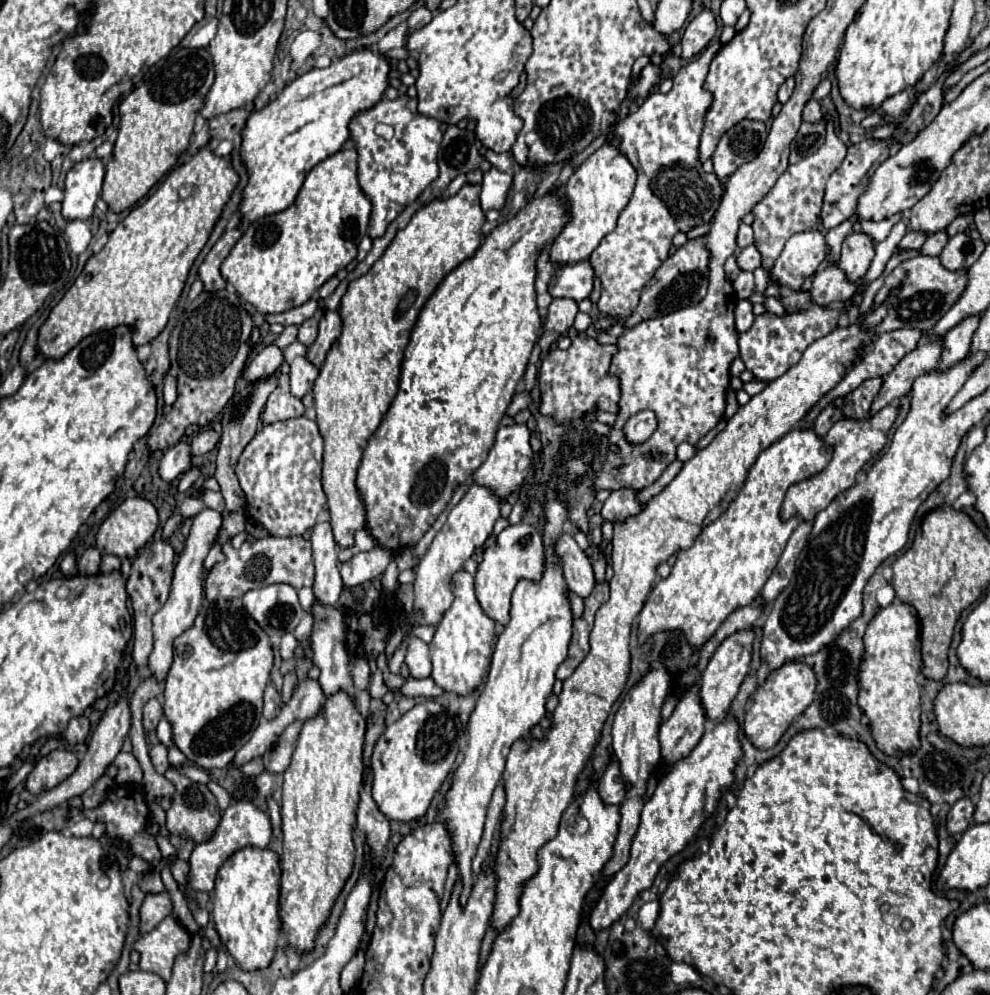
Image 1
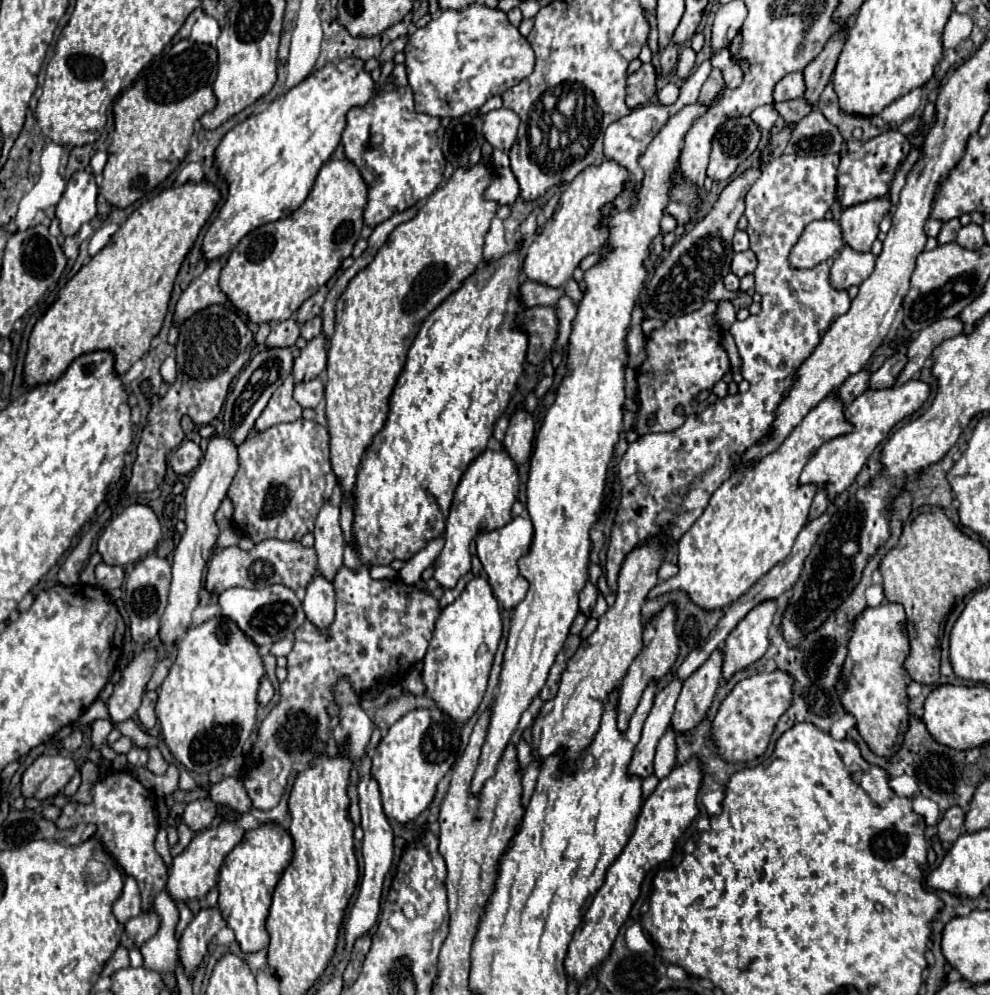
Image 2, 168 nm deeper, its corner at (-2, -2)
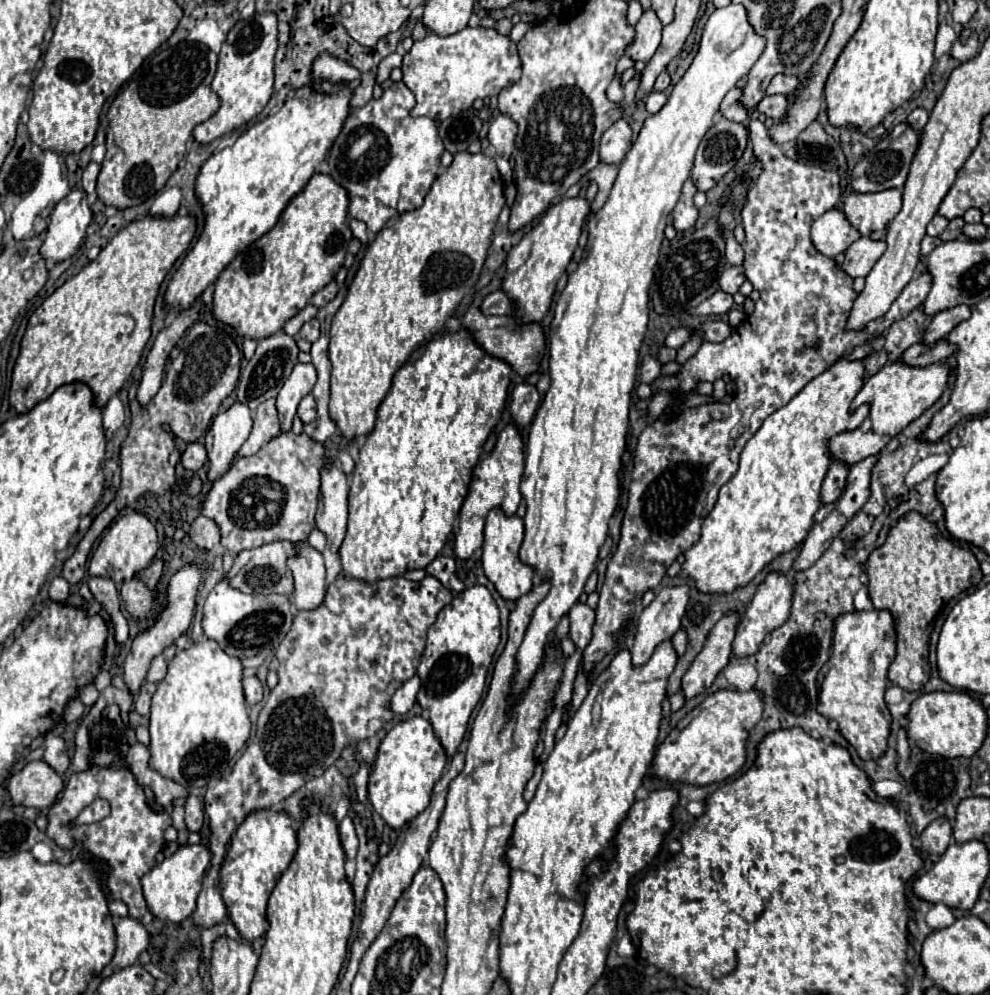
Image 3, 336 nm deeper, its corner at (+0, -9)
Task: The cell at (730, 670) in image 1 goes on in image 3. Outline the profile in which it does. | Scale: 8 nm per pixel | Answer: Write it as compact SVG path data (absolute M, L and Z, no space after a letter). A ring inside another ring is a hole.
M770 573L770 577L762 583L762 589L758 589L758 593L754 595L754 601L750 603L750 609L746 609L746 613L738 621L736 639L732 643L734 657L756 655L762 641L764 641L764 637L770 631L774 631L776 627L780 627L786 621L786 617L790 615L790 601L792 601L792 583L790 583L790 579L782 573Z

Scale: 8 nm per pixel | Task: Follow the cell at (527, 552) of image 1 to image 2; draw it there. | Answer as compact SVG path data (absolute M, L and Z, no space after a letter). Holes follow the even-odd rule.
M524 516L512 518L504 528L484 530L484 534L476 536L478 558L488 574L488 582L494 590L494 596L498 598L500 606L506 610L516 608L528 592L528 582L526 582L526 578L520 576L520 570L518 570L518 558L528 552L530 542L532 542L532 522L528 522L528 518L524 518Z

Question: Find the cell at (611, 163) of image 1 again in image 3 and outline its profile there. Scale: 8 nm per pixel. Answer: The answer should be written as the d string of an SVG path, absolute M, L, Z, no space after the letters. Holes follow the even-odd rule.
M586 197L562 199L546 211L542 221L530 233L526 233L516 247L510 249L506 259L506 281L502 283L502 289L518 301L520 309L516 311L516 317L520 323L542 321L542 317L548 313L558 279L566 273L566 267L578 247L582 227L588 213L592 211L590 207L592 201Z

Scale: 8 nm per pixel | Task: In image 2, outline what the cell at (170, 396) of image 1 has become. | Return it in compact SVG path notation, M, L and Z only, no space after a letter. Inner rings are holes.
M168 356L168 358L164 360L160 372L162 372L162 380L164 380L164 382L172 384L172 382L176 380L176 360L174 356Z

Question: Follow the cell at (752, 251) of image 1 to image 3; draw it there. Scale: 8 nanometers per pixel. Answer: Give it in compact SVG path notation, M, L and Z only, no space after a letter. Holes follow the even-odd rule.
M730 265L730 267L726 267L726 271L720 277L720 287L722 287L722 291L734 295L734 293L738 293L738 289L744 281L746 281L744 267L742 265Z

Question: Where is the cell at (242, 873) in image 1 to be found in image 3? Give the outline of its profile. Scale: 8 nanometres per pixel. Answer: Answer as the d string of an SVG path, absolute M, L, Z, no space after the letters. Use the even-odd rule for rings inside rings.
M262 811L250 813L246 821L236 829L230 851L220 869L220 891L226 903L230 921L236 925L240 937L248 943L254 943L268 931L266 921L266 905L272 889L276 887L282 871L288 869L294 853L298 849L296 831L292 827L292 819L278 811Z

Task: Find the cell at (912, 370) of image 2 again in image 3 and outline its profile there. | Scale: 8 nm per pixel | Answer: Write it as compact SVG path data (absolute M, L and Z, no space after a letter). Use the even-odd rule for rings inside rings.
M960 305L958 309L948 309L942 311L938 315L932 317L928 329L924 331L924 345L934 345L938 339L944 339L958 323L966 321L970 317L970 309L966 309L966 305Z

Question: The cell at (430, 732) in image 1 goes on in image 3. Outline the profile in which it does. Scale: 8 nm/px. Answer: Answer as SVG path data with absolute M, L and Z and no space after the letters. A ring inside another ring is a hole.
M416 715L396 723L382 739L370 773L368 799L372 809L392 829L400 829L426 809L432 787L442 777L446 763L446 751L440 739L434 735L434 729L428 719Z

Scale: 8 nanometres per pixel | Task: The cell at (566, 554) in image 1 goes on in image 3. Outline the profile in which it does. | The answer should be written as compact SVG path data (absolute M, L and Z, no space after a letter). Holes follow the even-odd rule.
M578 601L570 609L568 619L570 619L570 639L576 643L578 651L584 651L592 639L592 627L596 621L596 613L586 603Z

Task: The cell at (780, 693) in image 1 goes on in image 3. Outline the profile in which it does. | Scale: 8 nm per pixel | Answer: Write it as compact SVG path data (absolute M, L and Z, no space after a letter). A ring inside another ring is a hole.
M724 689L708 695L702 705L670 729L654 759L654 777L708 785L724 781L746 765L746 747L750 731L758 725L764 711L764 693L758 689Z

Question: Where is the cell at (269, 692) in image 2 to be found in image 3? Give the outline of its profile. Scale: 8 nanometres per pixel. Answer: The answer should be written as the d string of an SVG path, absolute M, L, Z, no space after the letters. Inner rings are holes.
M244 677L244 695L248 705L256 705L264 697L264 687L258 677Z

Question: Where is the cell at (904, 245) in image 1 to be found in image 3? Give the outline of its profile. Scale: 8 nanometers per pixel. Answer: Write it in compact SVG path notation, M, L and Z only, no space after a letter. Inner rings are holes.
M936 215L936 217L930 221L930 225L928 225L928 235L930 235L930 237L938 237L938 235L946 229L946 225L948 225L948 219L942 217L942 215Z

